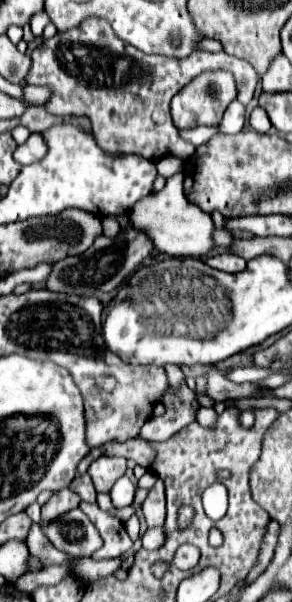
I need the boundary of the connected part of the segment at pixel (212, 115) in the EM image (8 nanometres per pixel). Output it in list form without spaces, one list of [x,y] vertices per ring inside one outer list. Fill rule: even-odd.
[[[204,72],[196,76],[190,84],[186,84],[172,98],[172,120],[178,128],[196,128],[200,124],[216,126],[220,124],[224,110],[232,100],[236,100],[236,96],[238,96],[238,88],[230,72]]]

